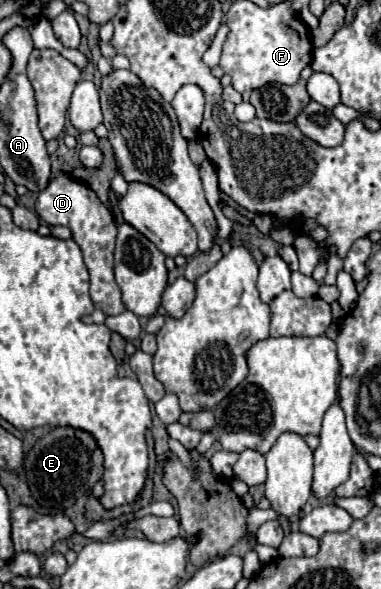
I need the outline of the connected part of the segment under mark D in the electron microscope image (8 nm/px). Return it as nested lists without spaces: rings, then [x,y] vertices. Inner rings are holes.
[[[58,171],[54,179],[50,179],[48,187],[38,195],[35,211],[50,227],[66,225],[72,231],[72,239],[78,243],[84,255],[84,263],[90,273],[90,297],[96,309],[102,309],[106,315],[118,315],[124,311],[122,291],[114,281],[114,241],[116,241],[116,223],[112,213],[100,203],[96,193],[84,183],[72,179],[66,171]]]

